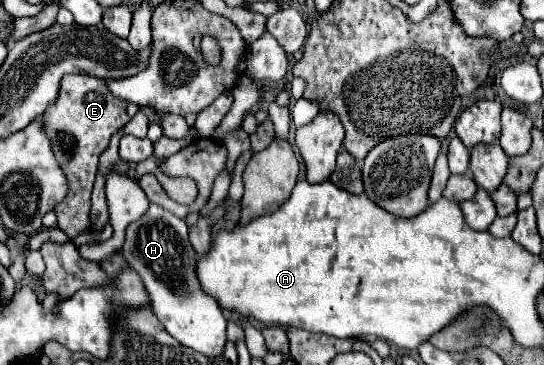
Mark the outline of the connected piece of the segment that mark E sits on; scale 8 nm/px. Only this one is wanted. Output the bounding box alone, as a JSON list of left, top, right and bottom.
[42,75,140,239]

